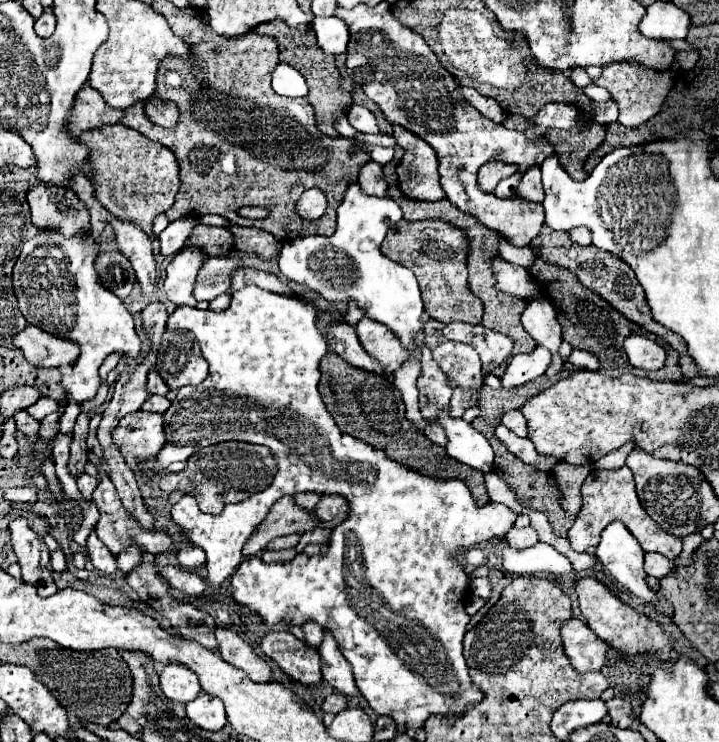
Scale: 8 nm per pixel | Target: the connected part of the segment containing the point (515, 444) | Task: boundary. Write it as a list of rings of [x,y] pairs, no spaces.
[[[497,424],[495,426],[495,436],[513,452],[513,454],[517,454],[523,462],[537,462],[537,464],[541,464],[543,468],[545,466],[549,466],[551,462],[555,462],[555,458],[553,456],[541,456],[541,454],[537,454],[537,450],[535,450],[535,446],[533,446],[533,442],[529,440],[529,438],[519,438],[515,432],[509,432],[503,424]]]

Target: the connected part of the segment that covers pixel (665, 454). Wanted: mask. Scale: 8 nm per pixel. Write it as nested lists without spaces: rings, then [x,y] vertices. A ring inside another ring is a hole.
[[[665,444],[654,452],[654,456],[677,462],[680,460],[680,451],[681,449],[677,445],[674,446],[673,444]]]

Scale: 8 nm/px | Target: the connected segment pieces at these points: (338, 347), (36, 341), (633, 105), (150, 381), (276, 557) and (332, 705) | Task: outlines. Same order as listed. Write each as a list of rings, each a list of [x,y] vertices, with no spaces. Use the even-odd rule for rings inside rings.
[[[333,324],[333,328],[329,328],[329,336],[333,336],[333,340],[327,342],[329,350],[339,354],[343,360],[347,360],[349,364],[353,364],[357,368],[383,374],[383,368],[371,356],[367,356],[367,352],[361,348],[353,326]]]
[[[27,326],[21,330],[15,338],[13,344],[23,350],[25,358],[35,364],[37,368],[51,368],[51,366],[65,366],[73,364],[79,356],[77,342],[57,338],[37,326]]]
[[[607,64],[603,66],[603,72],[599,78],[593,80],[597,86],[603,86],[611,92],[613,100],[619,106],[619,122],[629,128],[637,128],[651,120],[655,114],[661,112],[663,102],[673,88],[671,72],[653,72],[647,68],[641,68],[637,64]]]
[[[151,370],[147,376],[147,392],[149,394],[163,394],[163,396],[167,396],[171,392],[169,386],[165,384],[165,380],[161,380],[157,370]]]
[[[295,548],[281,551],[265,550],[265,552],[261,554],[261,558],[263,558],[265,562],[287,562],[292,560],[295,557],[295,554],[297,554]]]
[[[333,692],[329,694],[325,700],[323,700],[323,712],[333,712],[333,714],[339,714],[341,710],[347,708],[347,702],[349,698],[347,696],[341,696],[341,692]]]

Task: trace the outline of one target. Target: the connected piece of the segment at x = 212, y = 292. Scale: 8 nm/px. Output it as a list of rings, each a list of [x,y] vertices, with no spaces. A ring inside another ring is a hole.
[[[221,256],[221,258],[207,258],[205,266],[201,268],[195,284],[195,298],[197,300],[213,300],[219,294],[229,290],[233,270],[243,268],[243,258],[235,256]]]

